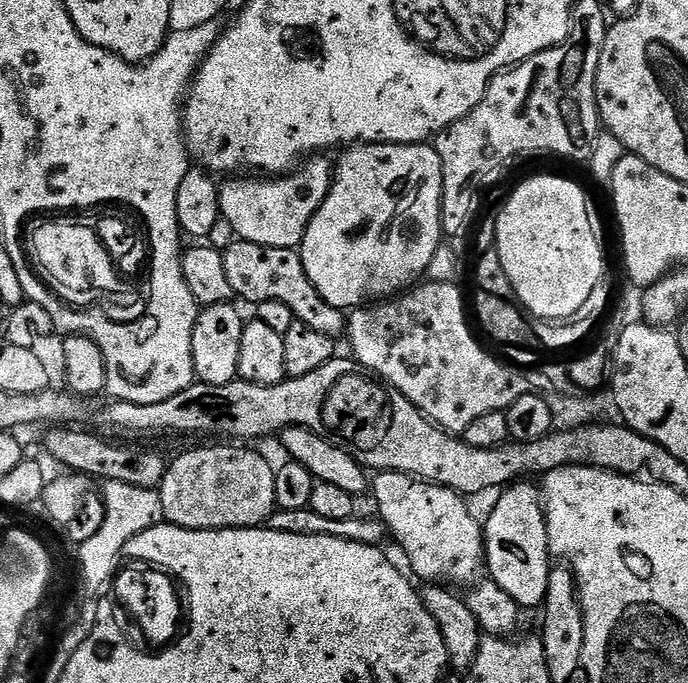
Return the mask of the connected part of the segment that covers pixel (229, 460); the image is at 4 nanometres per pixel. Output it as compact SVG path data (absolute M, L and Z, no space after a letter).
M216 442L213 448L192 448L184 452L164 470L159 486L163 519L179 528L258 528L267 525L272 513L277 511L274 482L276 468L264 456L251 452L248 446L233 446Z

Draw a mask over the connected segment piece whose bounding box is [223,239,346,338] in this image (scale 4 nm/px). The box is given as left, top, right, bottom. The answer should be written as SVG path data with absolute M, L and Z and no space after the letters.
M237 239L236 244L223 249L226 278L230 281L233 297L241 296L249 300L252 306L262 302L282 302L290 306L299 323L310 326L310 330L318 330L318 334L326 334L340 338L346 332L346 316L341 309L330 306L322 294L310 282L306 270L300 261L299 251L295 248L275 248L274 246L258 246L254 242Z

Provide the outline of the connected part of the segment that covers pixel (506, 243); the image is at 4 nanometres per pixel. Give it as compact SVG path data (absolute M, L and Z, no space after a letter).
M532 176L512 192L512 197L496 216L496 243L494 249L501 256L506 277L512 283L515 299L545 318L567 318L568 312L588 304L594 286L606 274L604 248L596 237L592 216L588 213L588 196L580 184L564 176Z

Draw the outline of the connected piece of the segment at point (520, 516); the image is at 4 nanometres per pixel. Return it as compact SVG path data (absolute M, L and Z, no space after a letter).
M516 482L499 493L492 513L482 524L484 534L484 559L491 580L521 609L539 609L546 598L550 553L548 551L548 523L544 517L541 493L532 482Z

